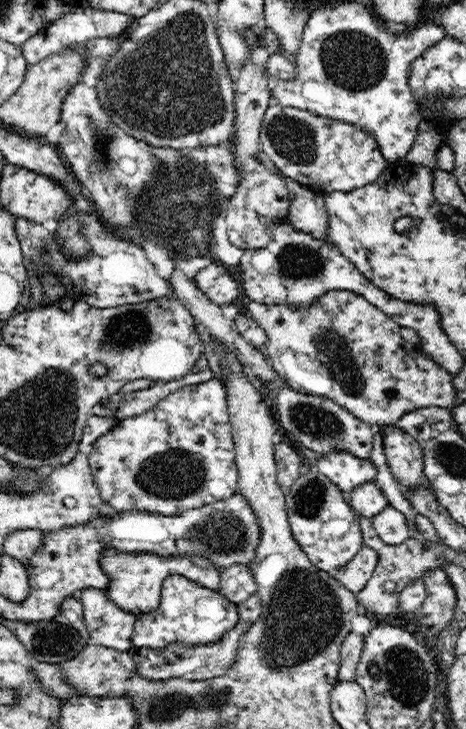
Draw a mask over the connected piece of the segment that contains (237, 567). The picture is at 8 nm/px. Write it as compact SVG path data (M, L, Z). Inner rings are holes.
M234 564L221 571L219 594L234 604L242 603L257 592L257 585L248 565Z

